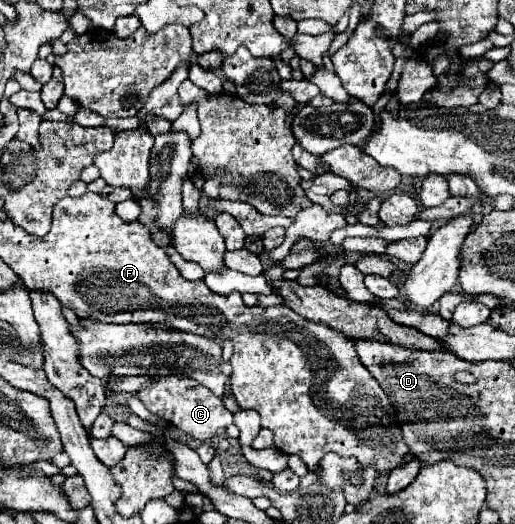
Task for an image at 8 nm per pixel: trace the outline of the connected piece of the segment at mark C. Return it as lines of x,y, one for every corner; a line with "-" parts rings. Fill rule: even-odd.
159,377
153,385
139,391
139,399
151,413
169,419
177,429
199,441
211,439
219,429
225,429
233,423
233,415
225,409
225,405
207,387
199,385
197,381
191,381
189,377

